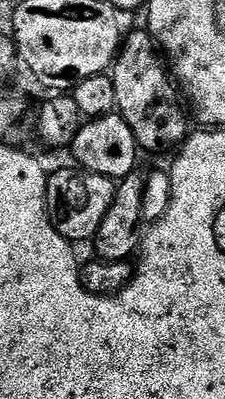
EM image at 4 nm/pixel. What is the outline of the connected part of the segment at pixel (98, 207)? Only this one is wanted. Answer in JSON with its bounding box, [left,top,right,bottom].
[47,168,117,244]

